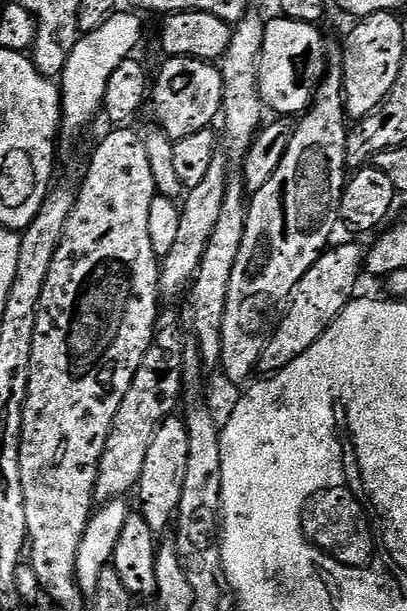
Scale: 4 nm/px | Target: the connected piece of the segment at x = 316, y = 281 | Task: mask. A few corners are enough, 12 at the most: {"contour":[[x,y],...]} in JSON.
{"contour":[[328,247],[297,282],[260,373],[305,354],[356,295],[364,249]]}

